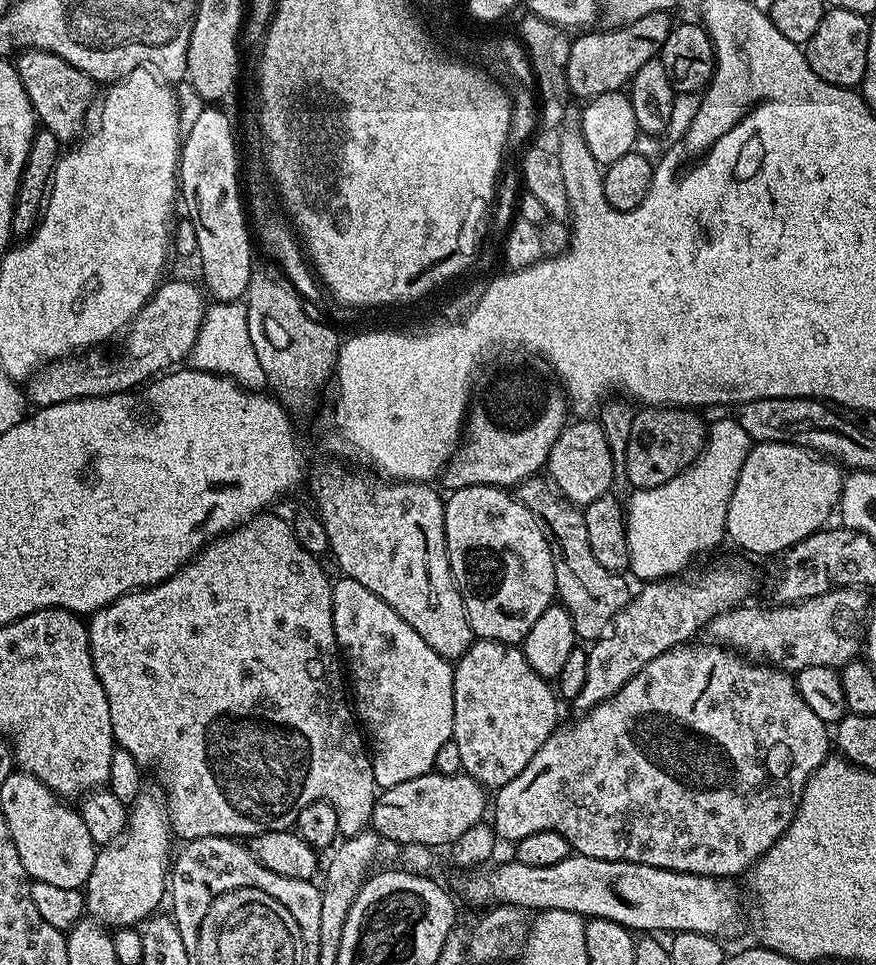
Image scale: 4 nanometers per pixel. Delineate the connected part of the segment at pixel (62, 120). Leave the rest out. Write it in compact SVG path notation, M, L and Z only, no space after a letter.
M41 48L23 49L15 57L14 63L18 78L22 78L22 86L26 86L26 94L36 112L37 121L50 129L61 142L75 141L81 135L80 127L84 124L84 115L92 104L92 79L82 70L70 66L70 62Z

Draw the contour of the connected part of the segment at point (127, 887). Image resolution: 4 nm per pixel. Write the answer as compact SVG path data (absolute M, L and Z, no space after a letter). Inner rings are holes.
M141 794L130 806L127 829L113 844L103 845L96 853L94 870L90 870L86 885L87 915L93 916L97 925L112 930L147 921L163 900L165 903L170 888L172 840L167 807L154 797Z

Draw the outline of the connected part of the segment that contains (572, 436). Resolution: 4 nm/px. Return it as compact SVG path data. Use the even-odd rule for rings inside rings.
M576 418L564 425L548 455L547 479L555 484L564 499L577 506L586 506L609 495L616 479L616 467L602 426L592 418Z

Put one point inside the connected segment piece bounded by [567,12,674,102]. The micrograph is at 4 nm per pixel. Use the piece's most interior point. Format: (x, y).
(600, 62)

